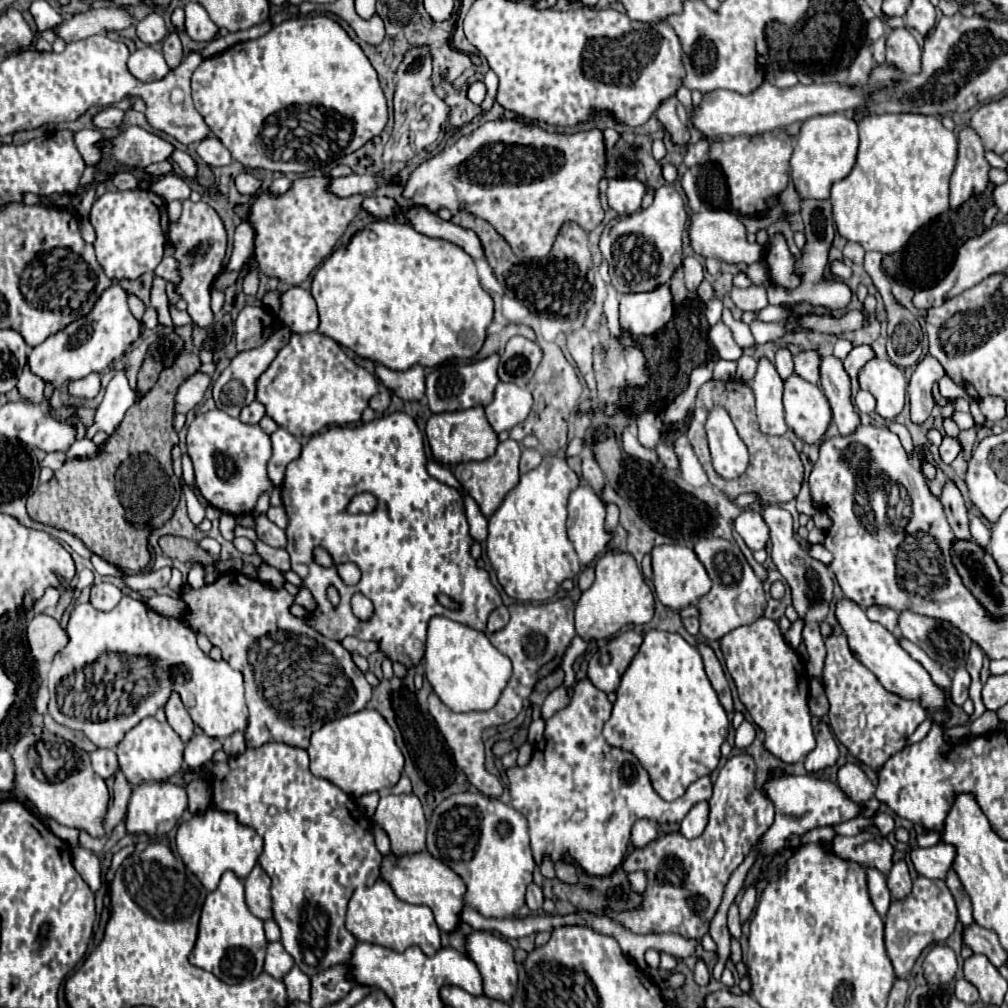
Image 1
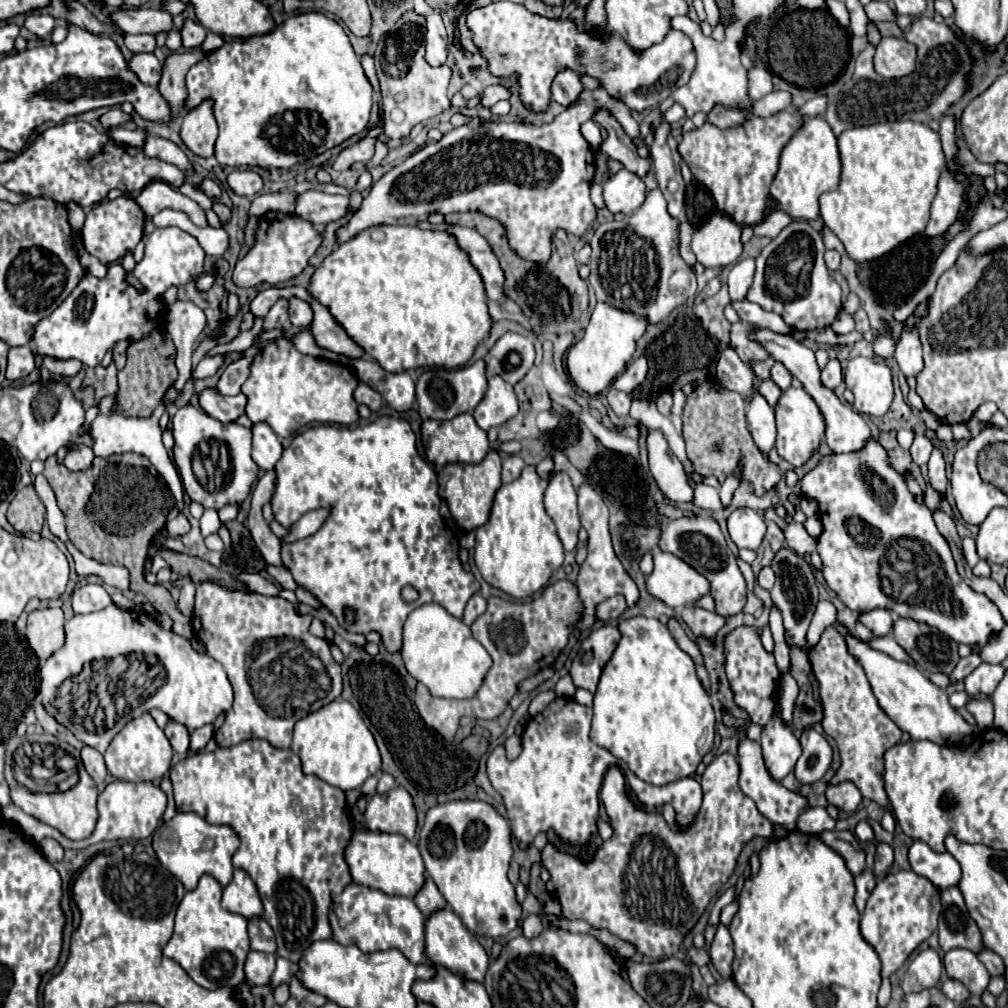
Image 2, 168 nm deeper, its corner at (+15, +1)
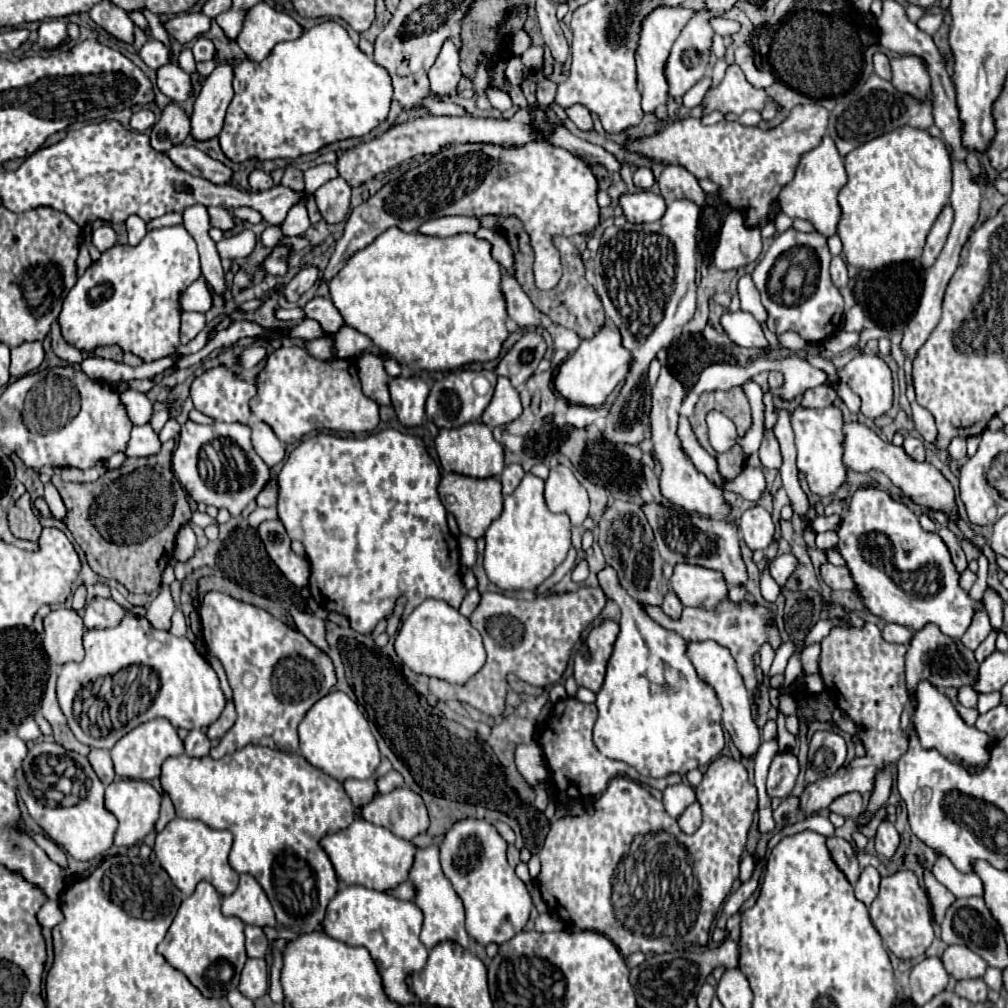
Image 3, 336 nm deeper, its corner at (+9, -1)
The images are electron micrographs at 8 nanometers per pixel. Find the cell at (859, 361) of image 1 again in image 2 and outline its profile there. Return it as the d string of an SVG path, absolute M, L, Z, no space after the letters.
M830 359L828 365L822 369L822 381L830 389L836 389L842 383L842 369L838 359Z

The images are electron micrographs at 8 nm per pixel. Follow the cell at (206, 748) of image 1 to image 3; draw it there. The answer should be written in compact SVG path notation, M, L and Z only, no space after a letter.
M226 701L226 709L222 711L222 715L208 727L208 737L210 739L216 739L216 737L222 737L236 721L236 709L234 709L234 703L232 701Z

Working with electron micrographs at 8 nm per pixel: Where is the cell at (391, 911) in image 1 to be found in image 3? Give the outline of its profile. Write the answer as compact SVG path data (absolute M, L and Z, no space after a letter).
M360 885L342 887L336 897L328 903L322 927L324 933L332 939L338 939L346 945L366 947L370 951L382 977L384 993L390 1001L398 1005L420 1003L406 985L406 977L412 975L416 969L422 969L428 959L428 951L418 939L422 927L422 911L418 911L412 901L400 901L382 891L372 891Z

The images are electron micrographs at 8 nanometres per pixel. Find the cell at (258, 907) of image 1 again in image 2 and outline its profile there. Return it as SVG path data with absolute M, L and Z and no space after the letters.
M234 869L234 879L224 887L222 907L226 911L238 913L246 919L262 915L264 907L262 907L258 889L246 871Z

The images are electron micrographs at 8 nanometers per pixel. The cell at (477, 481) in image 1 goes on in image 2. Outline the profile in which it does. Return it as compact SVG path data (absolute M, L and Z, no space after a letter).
M490 449L488 455L474 465L446 465L440 473L438 473L438 483L440 483L440 495L448 501L450 513L454 517L454 521L458 523L458 527L462 531L472 531L480 525L484 525L484 521L488 521L488 513L492 507L492 499L496 489L502 485L500 481L500 455L498 451Z

